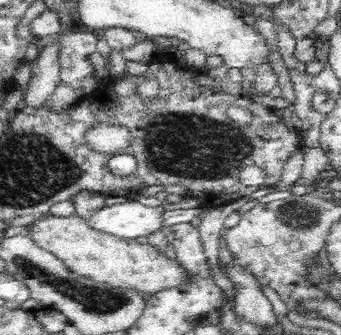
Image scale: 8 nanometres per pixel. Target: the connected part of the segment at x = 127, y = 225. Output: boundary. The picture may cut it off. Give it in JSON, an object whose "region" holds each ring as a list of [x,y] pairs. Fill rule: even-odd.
{"region":[[[137,201],[105,206],[85,220],[86,226],[98,233],[123,239],[146,236],[160,227],[162,206],[145,206]]]}

